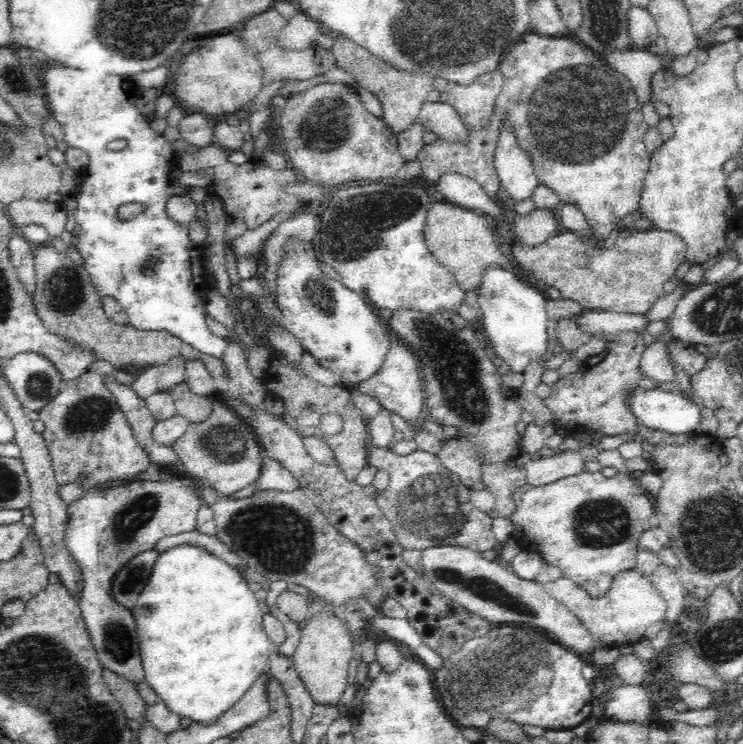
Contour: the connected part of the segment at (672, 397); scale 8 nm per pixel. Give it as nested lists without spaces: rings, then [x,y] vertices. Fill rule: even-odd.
[[[660,388],[636,390],[632,398],[632,412],[640,424],[670,434],[696,432],[702,422],[700,404],[688,400],[680,392],[664,392]]]

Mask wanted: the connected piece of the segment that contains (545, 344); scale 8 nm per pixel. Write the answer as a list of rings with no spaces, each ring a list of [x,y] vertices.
[[[498,262],[484,264],[480,286],[478,286],[480,318],[484,322],[484,332],[496,356],[504,358],[512,372],[524,374],[526,364],[536,358],[536,354],[550,354],[554,344],[550,336],[550,318],[546,310],[546,296],[518,280]]]

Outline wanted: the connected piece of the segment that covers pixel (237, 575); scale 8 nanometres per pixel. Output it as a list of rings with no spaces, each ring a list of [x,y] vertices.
[[[176,546],[168,552],[162,552],[158,556],[158,562],[154,566],[154,572],[146,584],[146,588],[142,590],[136,606],[132,608],[134,612],[134,618],[136,618],[136,624],[138,624],[138,642],[140,642],[140,658],[142,658],[142,668],[144,668],[144,674],[146,674],[146,684],[150,684],[150,688],[162,698],[162,702],[166,702],[166,708],[176,714],[178,718],[190,718],[194,720],[194,724],[198,726],[214,726],[218,724],[218,718],[228,712],[236,702],[242,700],[242,696],[254,686],[254,682],[260,678],[260,674],[264,672],[270,672],[270,652],[278,650],[280,646],[274,644],[266,630],[264,630],[264,614],[260,610],[260,602],[256,600],[256,594],[248,588],[248,582],[244,580],[244,574],[232,566],[228,566],[224,560],[216,558],[214,554],[202,550],[202,548],[196,548],[196,546]]]

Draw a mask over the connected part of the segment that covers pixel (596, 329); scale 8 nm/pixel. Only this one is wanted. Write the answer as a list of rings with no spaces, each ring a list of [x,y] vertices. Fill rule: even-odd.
[[[586,310],[578,316],[580,326],[588,330],[590,334],[602,334],[602,332],[636,332],[644,334],[644,328],[648,326],[646,314],[618,314],[618,312],[600,312],[600,310]]]

